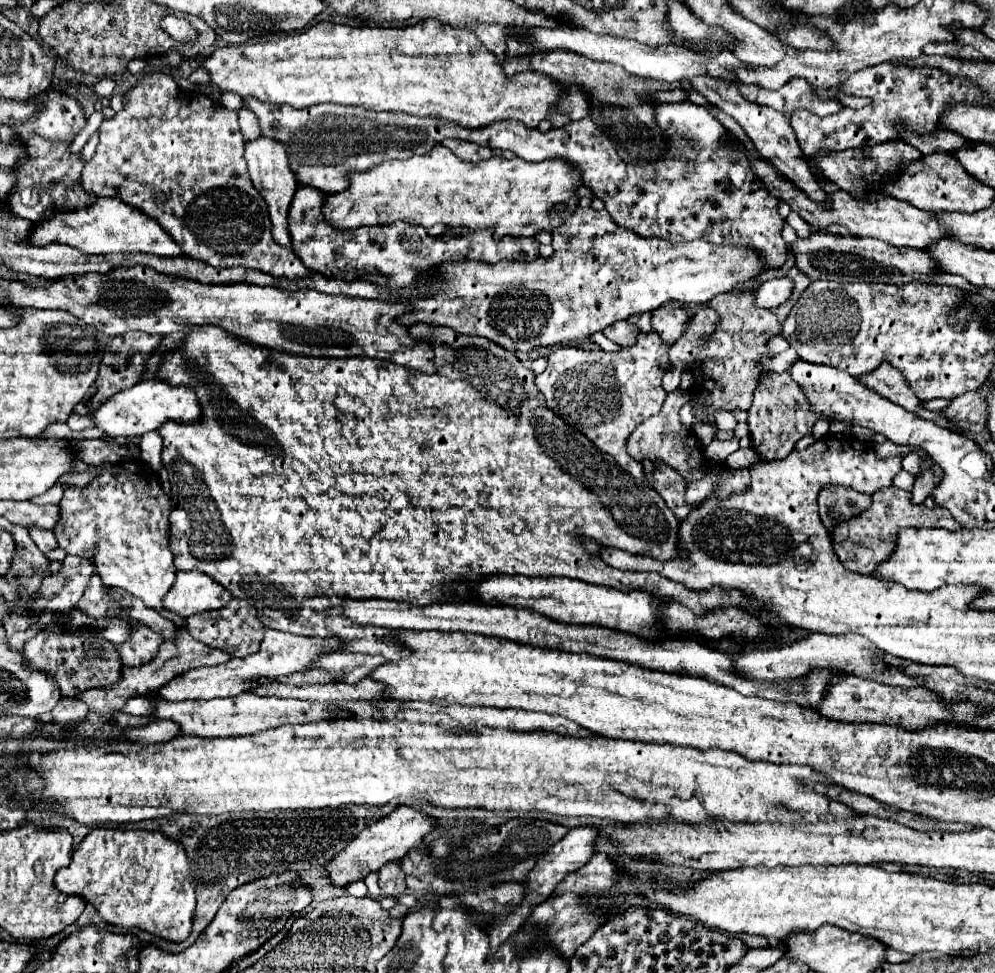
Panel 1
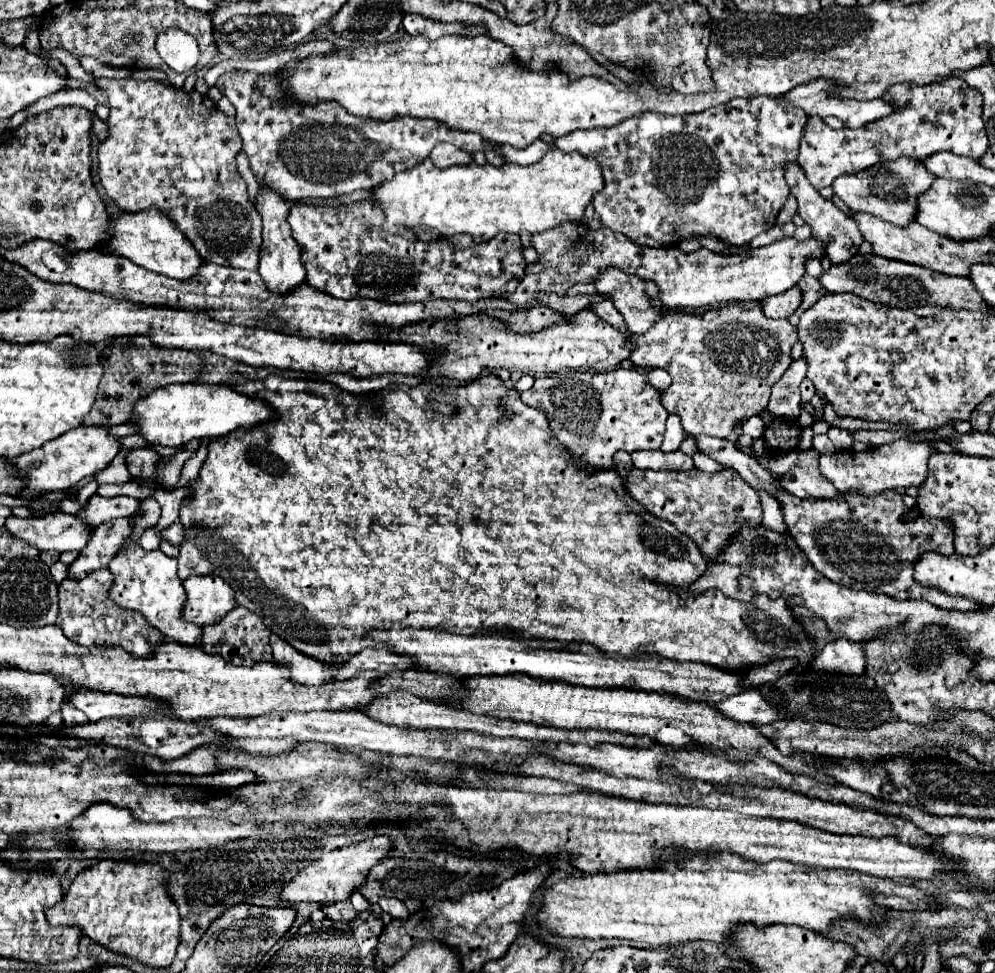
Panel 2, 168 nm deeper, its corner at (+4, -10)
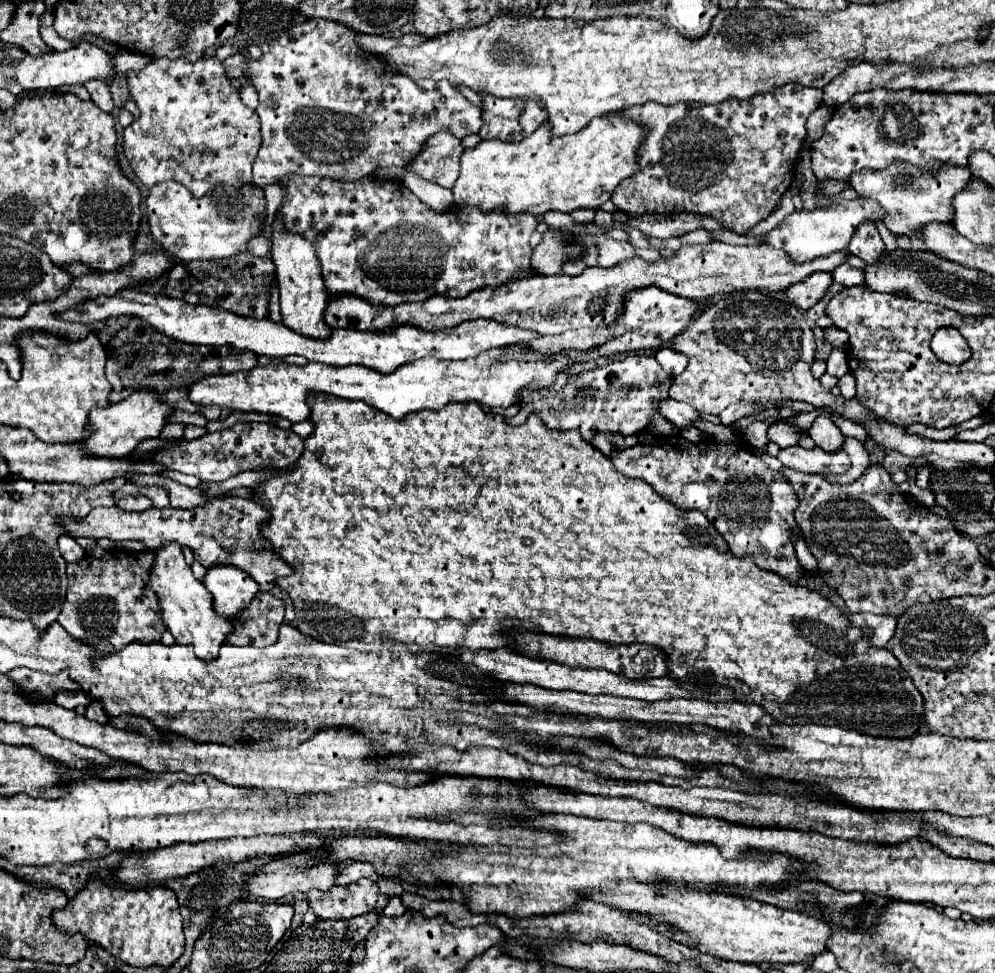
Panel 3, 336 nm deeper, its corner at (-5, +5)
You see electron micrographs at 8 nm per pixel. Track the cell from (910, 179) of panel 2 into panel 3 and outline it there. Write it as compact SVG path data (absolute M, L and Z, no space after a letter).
M890 165L890 169L884 171L864 171L850 177L850 185L858 191L862 197L872 197L886 209L884 225L890 229L892 235L908 235L912 239L910 249L912 251L930 251L920 239L918 231L932 221L940 223L952 223L954 207L952 197L960 191L964 191L970 185L970 171L968 169L938 169L936 175L920 173L914 165Z

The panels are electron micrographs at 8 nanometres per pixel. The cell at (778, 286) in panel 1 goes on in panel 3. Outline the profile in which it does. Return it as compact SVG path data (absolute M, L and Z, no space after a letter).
M812 273L802 283L790 285L786 289L786 295L792 301L792 305L796 305L802 311L808 311L810 307L814 307L824 297L824 293L832 285L832 281L834 281L832 273Z

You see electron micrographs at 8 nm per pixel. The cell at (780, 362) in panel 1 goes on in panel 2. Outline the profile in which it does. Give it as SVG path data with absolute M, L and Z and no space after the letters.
M803 358L793 360L787 368L787 372L781 376L781 380L773 386L769 410L775 412L775 416L783 418L797 418L799 416L799 384L805 378L807 364Z

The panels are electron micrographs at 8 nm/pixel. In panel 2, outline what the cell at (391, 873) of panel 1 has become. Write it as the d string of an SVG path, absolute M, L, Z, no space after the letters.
M383 896L381 900L379 900L379 906L383 908L383 912L387 912L387 914L391 914L393 918L403 918L403 902L401 900L397 900L397 898L391 898L391 896Z

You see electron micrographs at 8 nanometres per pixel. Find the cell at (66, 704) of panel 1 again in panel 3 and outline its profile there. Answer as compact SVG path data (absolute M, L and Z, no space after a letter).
M92 701L88 707L86 707L86 717L88 719L94 719L98 723L108 723L110 717L104 713L104 707L98 703L98 701Z

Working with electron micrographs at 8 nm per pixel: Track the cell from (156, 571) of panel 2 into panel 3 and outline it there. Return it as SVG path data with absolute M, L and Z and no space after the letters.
M166 545L156 553L154 569L150 573L152 589L156 589L160 597L160 605L164 611L164 623L168 631L174 635L176 643L192 645L194 653L202 661L212 661L218 657L220 645L224 645L226 637L232 633L230 617L222 617L212 607L212 595L208 589L192 575L192 569L186 565L180 545Z

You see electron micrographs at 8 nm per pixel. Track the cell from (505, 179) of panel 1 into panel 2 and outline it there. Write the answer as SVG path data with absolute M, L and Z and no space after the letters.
M551 148L551 152L531 166L505 162L499 168L491 164L437 168L433 160L427 158L411 170L403 170L391 180L381 182L373 188L369 200L385 214L383 230L393 234L397 234L399 228L415 232L431 228L441 236L471 234L473 242L483 242L497 234L519 234L523 230L539 234L565 220L579 222L585 206L601 188L603 176L593 158L565 154Z

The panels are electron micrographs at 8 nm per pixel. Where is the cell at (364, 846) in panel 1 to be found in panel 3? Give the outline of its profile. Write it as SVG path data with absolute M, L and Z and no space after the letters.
M282 857L282 859L276 859L268 865L264 865L260 871L252 873L248 879L246 879L246 891L252 895L252 897L266 897L266 899L282 899L290 893L306 893L310 889L330 889L334 885L334 879L336 875L340 873L340 867L326 861L326 863L318 863L318 865L308 865L312 857Z

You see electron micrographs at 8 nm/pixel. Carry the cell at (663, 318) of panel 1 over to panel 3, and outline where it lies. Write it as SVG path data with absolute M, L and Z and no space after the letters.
M596 233L596 247L598 247L598 263L602 267L612 267L622 259L634 257L634 247L624 241L614 241L606 233Z

